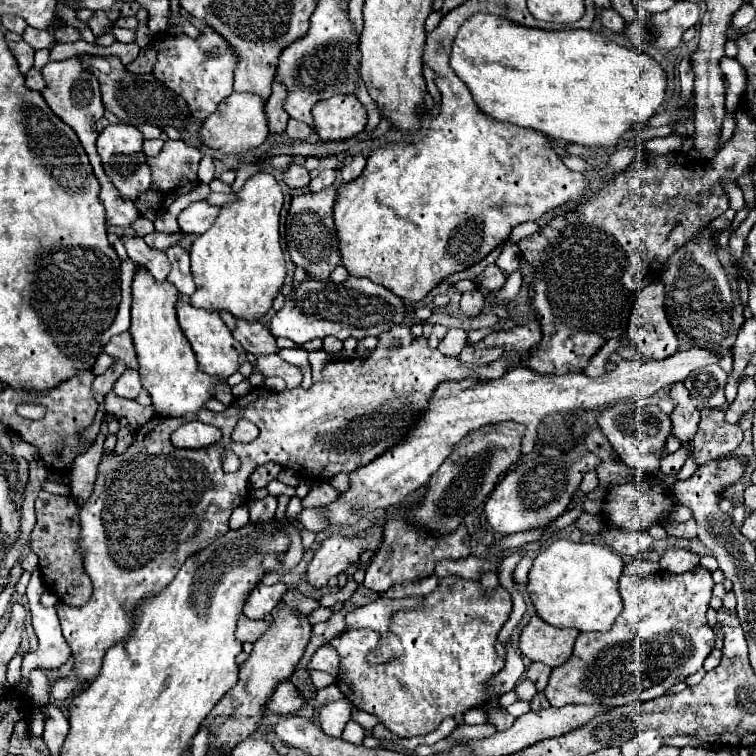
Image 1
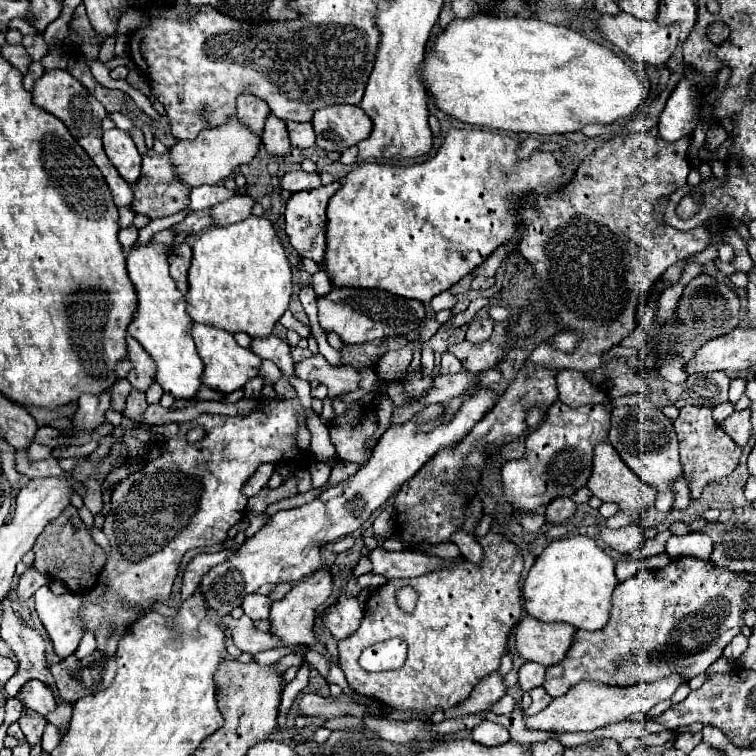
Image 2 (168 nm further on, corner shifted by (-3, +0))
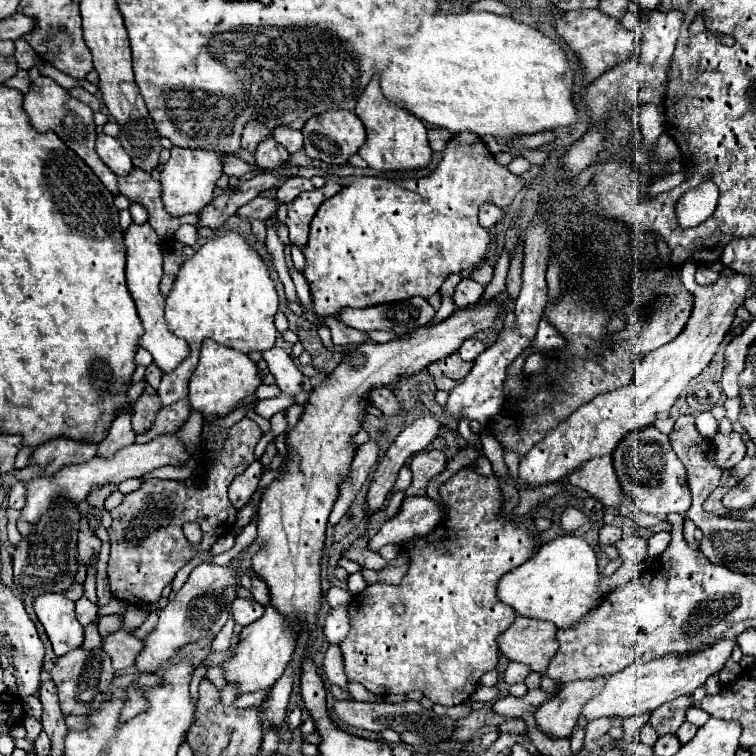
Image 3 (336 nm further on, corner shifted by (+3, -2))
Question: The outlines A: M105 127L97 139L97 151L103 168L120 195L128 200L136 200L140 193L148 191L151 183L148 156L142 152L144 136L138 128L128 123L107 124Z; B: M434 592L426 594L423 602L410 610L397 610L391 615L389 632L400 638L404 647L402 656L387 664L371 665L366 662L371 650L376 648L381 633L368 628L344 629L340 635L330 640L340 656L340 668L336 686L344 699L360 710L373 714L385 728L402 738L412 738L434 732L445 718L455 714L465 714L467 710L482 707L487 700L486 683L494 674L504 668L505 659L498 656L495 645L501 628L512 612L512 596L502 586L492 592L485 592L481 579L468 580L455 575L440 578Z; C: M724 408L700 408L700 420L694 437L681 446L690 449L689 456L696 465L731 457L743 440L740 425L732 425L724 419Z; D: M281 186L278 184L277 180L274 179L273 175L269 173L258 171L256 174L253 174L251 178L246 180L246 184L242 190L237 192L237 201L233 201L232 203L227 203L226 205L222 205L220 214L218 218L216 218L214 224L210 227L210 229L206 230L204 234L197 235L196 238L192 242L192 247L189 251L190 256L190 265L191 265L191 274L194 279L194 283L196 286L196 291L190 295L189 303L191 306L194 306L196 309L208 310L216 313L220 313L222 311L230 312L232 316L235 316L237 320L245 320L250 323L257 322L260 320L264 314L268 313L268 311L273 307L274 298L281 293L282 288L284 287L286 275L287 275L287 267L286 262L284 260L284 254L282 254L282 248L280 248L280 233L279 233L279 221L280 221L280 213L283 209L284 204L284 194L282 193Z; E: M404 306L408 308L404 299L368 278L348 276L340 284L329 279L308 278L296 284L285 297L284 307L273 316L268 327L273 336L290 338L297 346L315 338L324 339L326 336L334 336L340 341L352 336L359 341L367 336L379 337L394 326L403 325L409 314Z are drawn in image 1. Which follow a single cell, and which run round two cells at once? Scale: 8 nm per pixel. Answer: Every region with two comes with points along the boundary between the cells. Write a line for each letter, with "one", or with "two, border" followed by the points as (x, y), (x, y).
A: one
B: one
C: one
D: one
E: one

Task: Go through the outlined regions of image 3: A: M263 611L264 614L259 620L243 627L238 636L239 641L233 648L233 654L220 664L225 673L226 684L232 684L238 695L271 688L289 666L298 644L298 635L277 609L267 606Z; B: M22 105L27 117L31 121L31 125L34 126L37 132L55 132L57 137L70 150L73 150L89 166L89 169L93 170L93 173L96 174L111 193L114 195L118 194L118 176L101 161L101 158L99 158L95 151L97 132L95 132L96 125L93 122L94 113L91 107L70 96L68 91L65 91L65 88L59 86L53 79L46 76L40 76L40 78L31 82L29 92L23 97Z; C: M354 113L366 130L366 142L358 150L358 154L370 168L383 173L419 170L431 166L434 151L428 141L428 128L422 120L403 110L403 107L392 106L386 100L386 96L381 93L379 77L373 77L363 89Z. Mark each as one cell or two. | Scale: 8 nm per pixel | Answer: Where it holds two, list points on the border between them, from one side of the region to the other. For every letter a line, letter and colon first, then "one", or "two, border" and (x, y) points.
A: one
B: one
C: one

